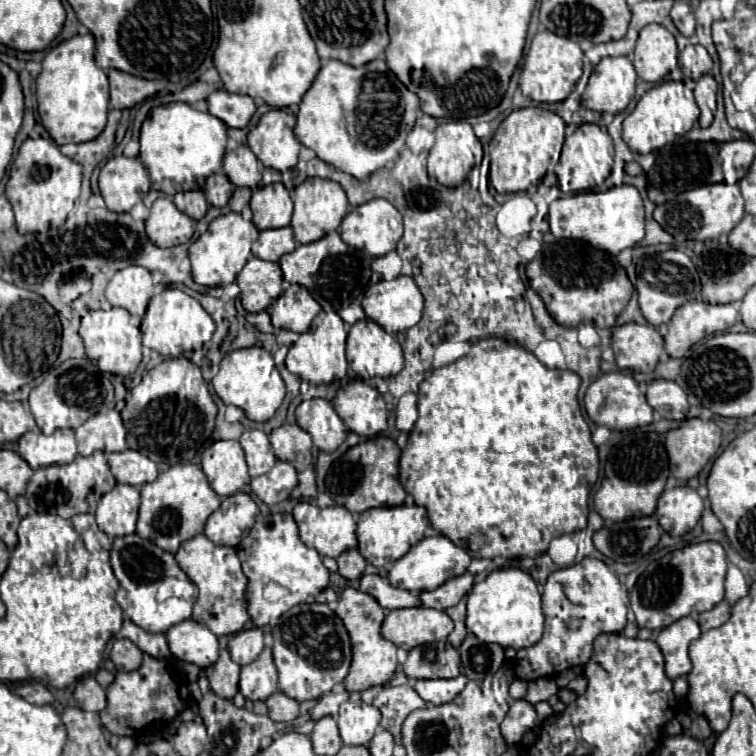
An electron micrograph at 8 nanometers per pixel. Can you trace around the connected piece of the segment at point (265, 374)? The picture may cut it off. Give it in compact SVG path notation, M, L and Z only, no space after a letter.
M259 346L253 348L243 348L243 350L233 350L221 360L221 370L219 374L211 380L213 390L225 404L239 406L249 420L255 422L265 422L273 418L275 410L281 406L285 398L285 384L275 368L273 356Z

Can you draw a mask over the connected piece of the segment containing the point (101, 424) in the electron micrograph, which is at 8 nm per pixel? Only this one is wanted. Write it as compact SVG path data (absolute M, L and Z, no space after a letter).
M117 410L99 412L87 422L83 422L77 430L77 448L81 456L89 456L95 450L103 452L119 452L125 450L125 426Z

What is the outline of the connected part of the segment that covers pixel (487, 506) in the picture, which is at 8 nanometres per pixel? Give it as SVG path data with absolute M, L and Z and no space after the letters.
M487 338L473 344L467 356L459 358L457 362L437 368L431 372L427 380L419 386L419 418L415 422L413 432L409 434L405 454L401 454L399 464L399 480L403 488L413 496L415 504L427 510L429 524L433 530L447 536L455 546L461 546L463 550L471 552L473 558L521 558L529 556L535 558L539 554L547 552L549 542L555 536L571 534L577 530L583 530L587 526L587 504L589 504L589 492L591 486L597 480L599 472L599 458L597 458L597 446L591 442L591 430L587 422L583 420L579 402L577 402L577 390L579 390L581 378L571 370L549 370L545 368L533 352L525 350L523 346L517 346L513 342L507 342L503 338Z

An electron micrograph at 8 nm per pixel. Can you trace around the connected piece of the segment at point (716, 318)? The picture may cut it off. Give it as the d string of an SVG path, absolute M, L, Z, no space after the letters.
M685 302L683 306L679 306L669 322L669 330L667 330L667 354L671 358L683 358L685 352L695 344L699 342L701 338L713 334L713 332L725 332L729 330L731 326L740 322L740 328L742 327L743 320L741 320L741 314L739 314L739 302L729 302L729 304L707 304L707 302Z

